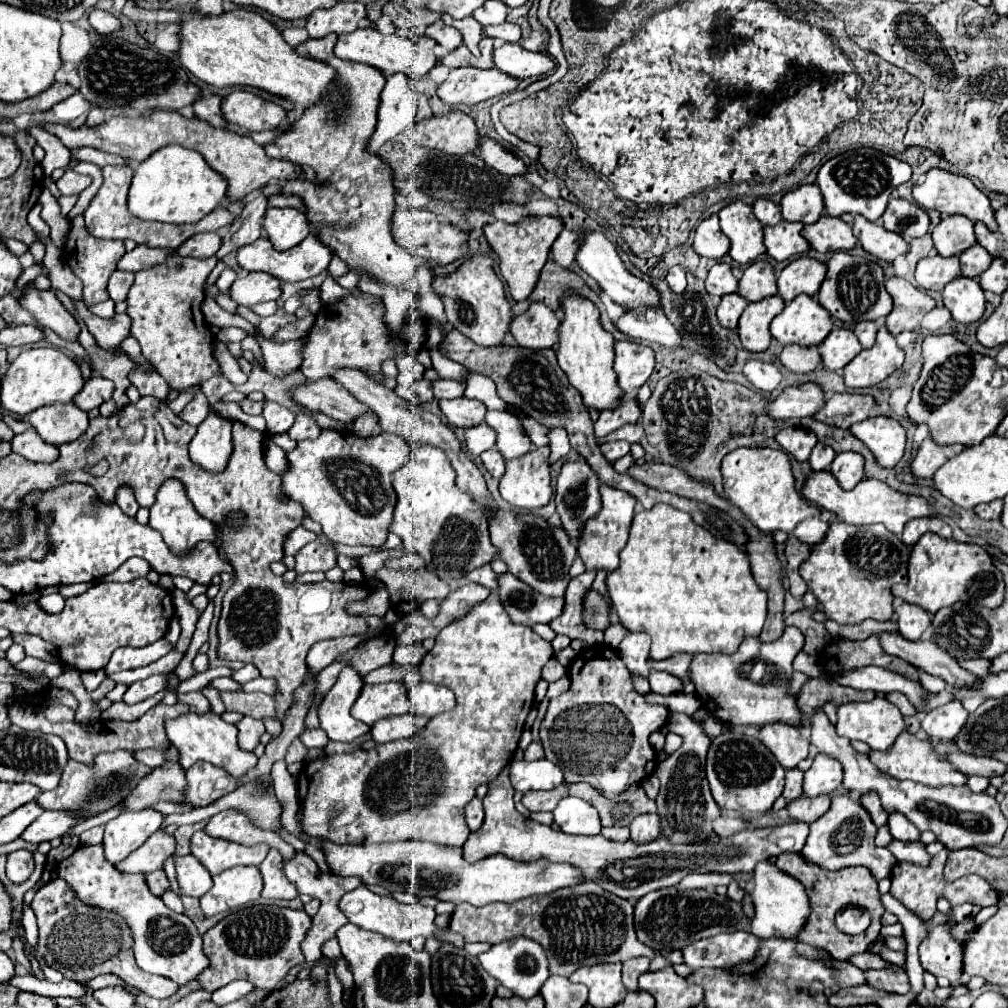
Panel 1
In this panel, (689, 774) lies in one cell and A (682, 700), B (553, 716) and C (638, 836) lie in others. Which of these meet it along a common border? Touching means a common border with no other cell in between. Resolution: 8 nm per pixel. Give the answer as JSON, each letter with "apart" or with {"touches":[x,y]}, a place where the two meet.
{"A":{"touches":[681,712]},"B":{"touches":[667,720]},"C":{"touches":[660,821]}}

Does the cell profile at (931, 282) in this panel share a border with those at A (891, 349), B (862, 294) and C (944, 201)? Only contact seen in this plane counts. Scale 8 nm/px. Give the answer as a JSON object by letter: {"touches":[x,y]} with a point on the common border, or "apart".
{"A":"apart","B":"apart","C":"apart"}

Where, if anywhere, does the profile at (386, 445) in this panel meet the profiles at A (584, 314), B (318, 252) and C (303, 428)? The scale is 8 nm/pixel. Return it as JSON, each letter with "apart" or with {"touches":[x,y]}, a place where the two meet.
{"A":"apart","B":"apart","C":{"touches":[311,439]}}

